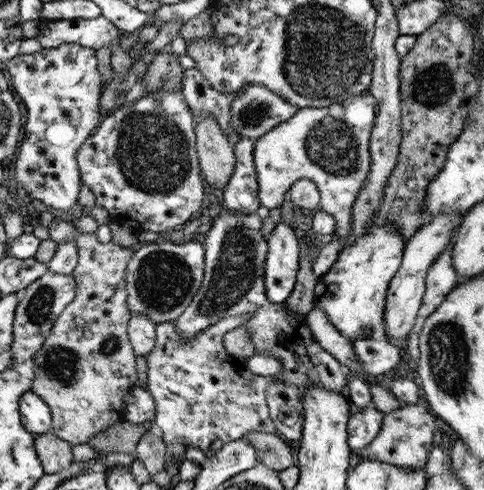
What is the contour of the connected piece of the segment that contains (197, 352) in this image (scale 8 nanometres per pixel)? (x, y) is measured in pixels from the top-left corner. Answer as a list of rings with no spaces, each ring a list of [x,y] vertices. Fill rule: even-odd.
[[[244,315],[226,317],[189,339],[183,337],[175,321],[155,325],[155,345],[146,358],[147,389],[156,403],[156,414],[151,424],[158,430],[160,438],[167,446],[168,459],[175,462],[184,460],[185,444],[196,446],[203,450],[207,457],[211,457],[229,442],[244,438],[248,432],[277,433],[265,395],[270,383],[276,383],[276,380],[272,380],[270,376],[256,376],[256,382],[244,382],[240,368],[244,364],[238,362],[236,357],[228,356],[226,333],[242,326],[247,320],[249,318]]]

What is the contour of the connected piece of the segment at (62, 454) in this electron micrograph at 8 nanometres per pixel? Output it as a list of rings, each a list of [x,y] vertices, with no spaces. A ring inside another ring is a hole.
[[[52,432],[36,437],[37,451],[41,455],[46,474],[60,472],[72,463],[73,445],[57,438]]]

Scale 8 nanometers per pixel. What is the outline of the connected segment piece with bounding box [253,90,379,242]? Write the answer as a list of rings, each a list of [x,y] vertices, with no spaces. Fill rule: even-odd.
[[[368,90],[356,94],[355,97],[345,101],[330,104],[324,108],[304,107],[284,122],[279,122],[255,141],[253,162],[257,172],[258,196],[262,206],[278,208],[283,205],[285,194],[301,178],[307,178],[316,184],[321,196],[320,209],[329,212],[335,220],[332,241],[340,242],[350,234],[353,225],[352,210],[356,204],[357,194],[361,192],[362,185],[368,181],[372,172],[372,130],[379,111],[378,103],[373,94]]]

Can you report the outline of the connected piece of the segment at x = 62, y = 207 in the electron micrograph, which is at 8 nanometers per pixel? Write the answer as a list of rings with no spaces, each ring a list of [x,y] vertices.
[[[71,42],[32,54],[18,53],[5,63],[27,108],[24,138],[14,168],[18,184],[38,202],[57,212],[68,212],[80,197],[77,152],[102,116],[103,76],[96,54]]]

